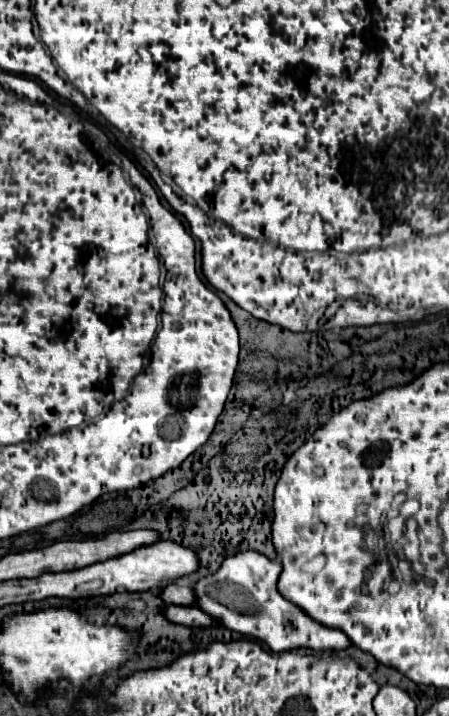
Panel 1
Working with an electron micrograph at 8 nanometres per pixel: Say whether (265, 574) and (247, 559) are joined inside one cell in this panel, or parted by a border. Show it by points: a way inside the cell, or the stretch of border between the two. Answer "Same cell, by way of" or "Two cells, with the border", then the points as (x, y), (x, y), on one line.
Same cell, by way of (256, 566)

